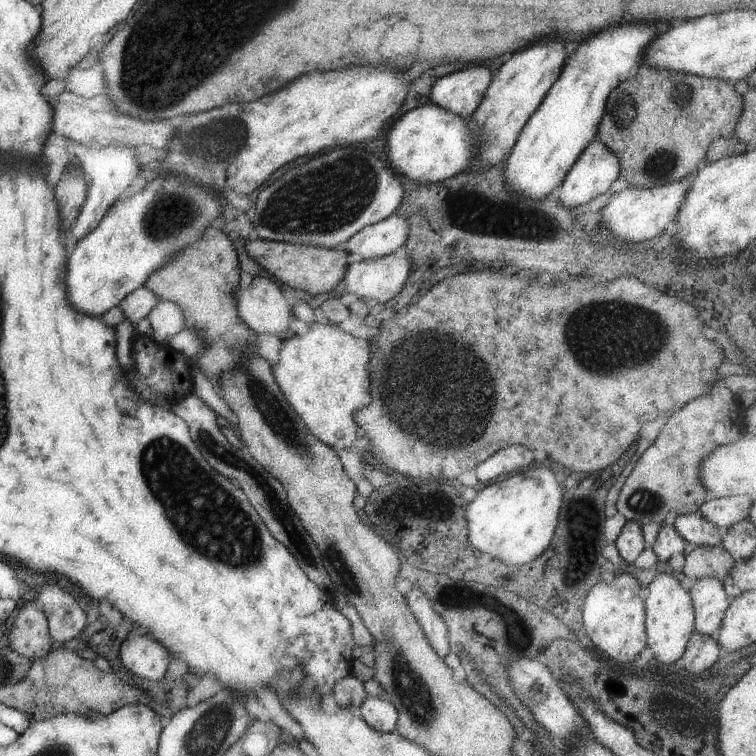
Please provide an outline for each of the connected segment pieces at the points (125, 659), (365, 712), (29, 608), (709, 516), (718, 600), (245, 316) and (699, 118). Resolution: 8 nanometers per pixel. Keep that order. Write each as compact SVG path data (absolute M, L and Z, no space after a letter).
M135 636L121 642L119 659L137 677L147 681L160 680L167 672L169 651L149 636Z
M366 696L359 706L361 719L369 726L383 731L392 732L396 724L397 712L391 702L379 697Z
M28 601L13 620L7 636L8 647L29 660L42 658L54 647L48 624L44 612L37 610L33 601Z
M744 495L709 498L699 505L696 510L709 523L717 527L729 527L731 524L748 517L748 509L752 500Z
M716 577L699 578L689 594L694 609L694 631L714 635L729 606L722 580Z
M257 277L245 290L234 290L234 304L237 317L257 333L274 335L280 341L292 333L287 327L290 314L290 301L275 282L269 278Z
M644 64L631 79L622 81L611 90L598 125L597 139L615 154L620 176L630 187L648 188L680 180L696 172L698 162L705 158L714 139L733 134L741 115L742 96L732 85L732 82L720 79L685 75Z

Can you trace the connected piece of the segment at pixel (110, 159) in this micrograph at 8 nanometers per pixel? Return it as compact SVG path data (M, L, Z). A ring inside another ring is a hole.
M51 134L47 138L47 144L43 144L43 160L49 164L59 164L59 162L69 162L73 160L79 162L82 172L87 176L88 192L84 204L80 209L77 220L71 230L67 230L67 254L75 246L75 242L90 232L102 220L103 214L115 203L122 192L131 184L133 178L142 175L140 164L137 163L137 152L133 147L124 145L108 145L105 147L89 148L82 143L68 140L66 137Z

